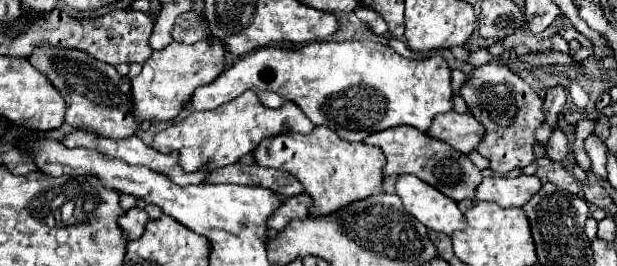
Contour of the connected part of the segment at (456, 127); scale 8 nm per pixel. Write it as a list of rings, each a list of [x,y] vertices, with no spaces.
[[[447,112],[447,114],[435,116],[435,120],[433,120],[431,128],[429,128],[429,134],[433,138],[445,140],[455,150],[459,150],[463,154],[469,154],[483,140],[485,128],[469,112],[467,114]]]

